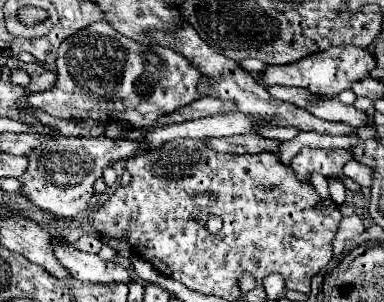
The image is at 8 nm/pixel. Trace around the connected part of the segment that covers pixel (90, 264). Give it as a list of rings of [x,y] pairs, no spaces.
[[[53,238],[53,250],[57,260],[71,272],[71,276],[75,280],[83,280],[83,282],[93,282],[93,284],[113,284],[113,282],[121,282],[121,284],[131,284],[133,276],[129,274],[129,270],[119,264],[119,262],[111,262],[111,260],[101,260],[97,254],[85,254],[73,248],[63,248],[57,246],[59,238]]]

